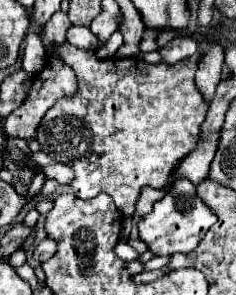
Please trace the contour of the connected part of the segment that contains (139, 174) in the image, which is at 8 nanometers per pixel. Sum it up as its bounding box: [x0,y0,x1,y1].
[38,42,208,214]

